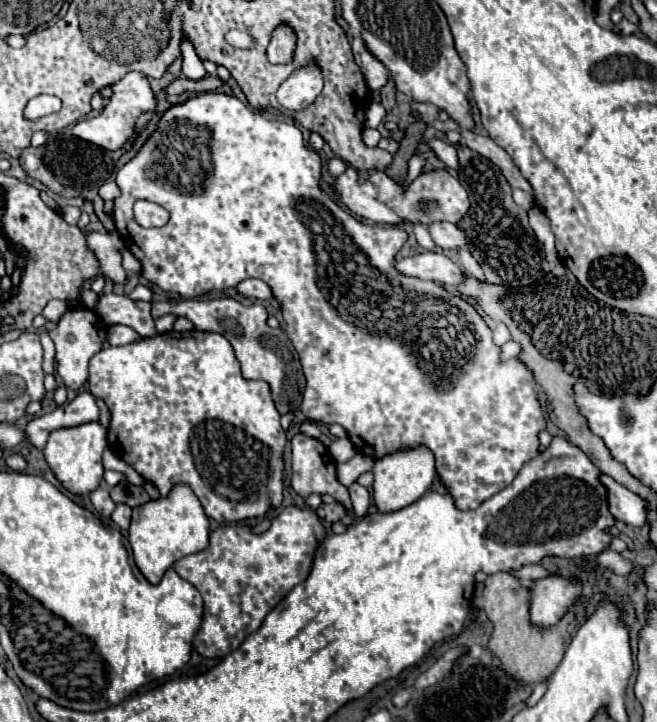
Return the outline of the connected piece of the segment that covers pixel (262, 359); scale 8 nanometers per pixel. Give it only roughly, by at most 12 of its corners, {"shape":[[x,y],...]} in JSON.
{"shape":[[230,297],[152,301],[232,343],[244,379],[270,385],[280,415],[306,387],[290,339],[264,305]]}

